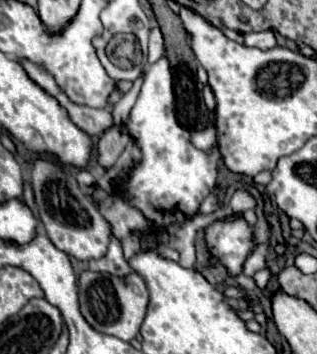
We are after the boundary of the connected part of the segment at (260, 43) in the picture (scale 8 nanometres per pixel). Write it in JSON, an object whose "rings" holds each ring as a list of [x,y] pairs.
{"rings":[[[263,31],[263,33],[247,33],[243,39],[245,47],[259,47],[259,49],[271,49],[277,45],[273,31]]]}

